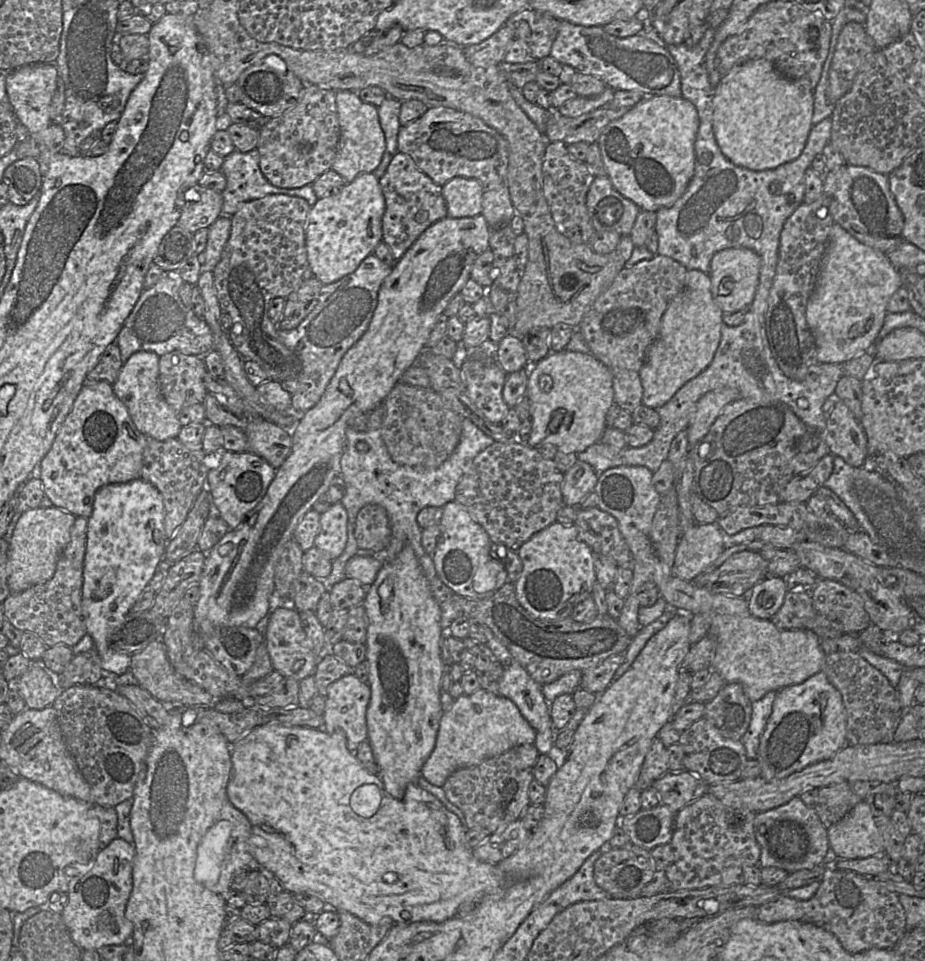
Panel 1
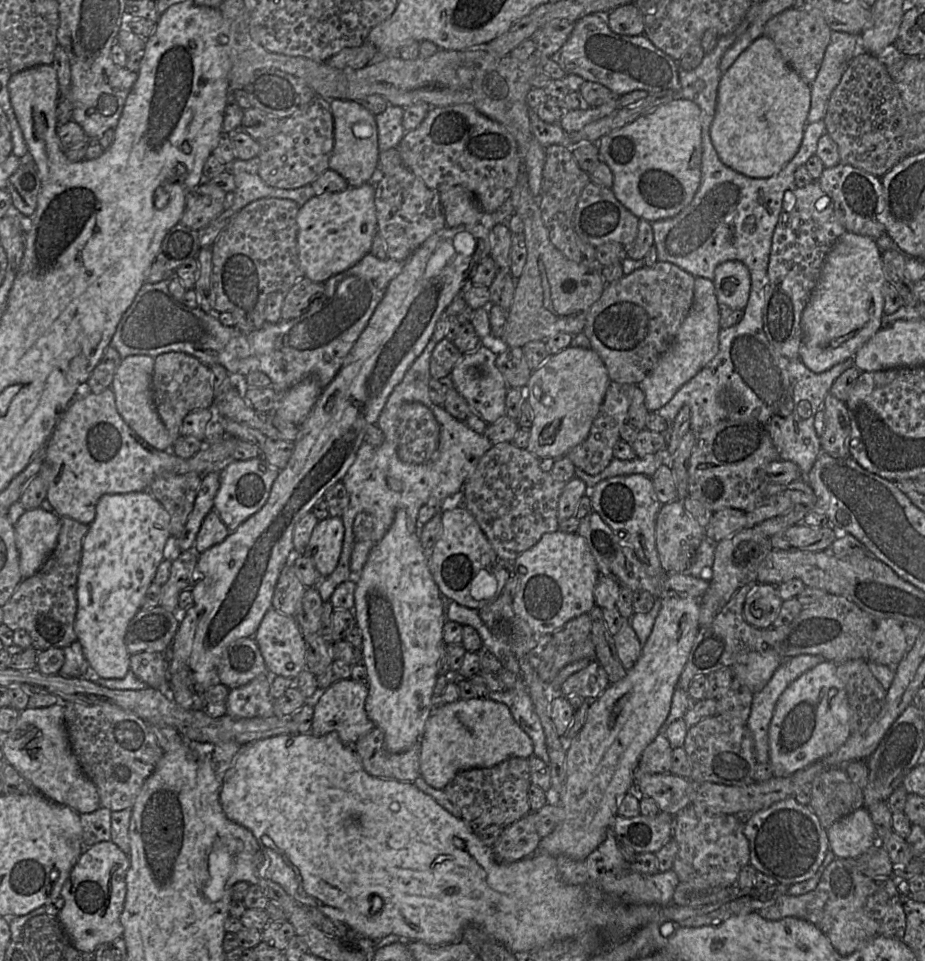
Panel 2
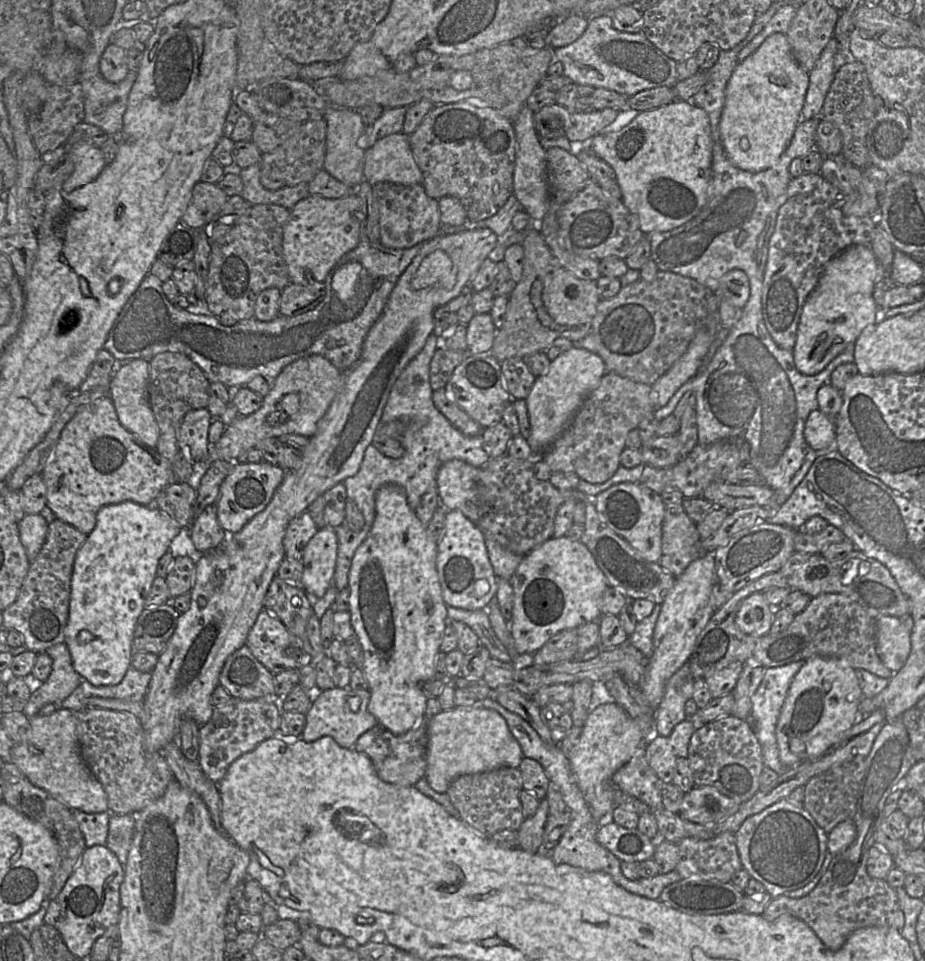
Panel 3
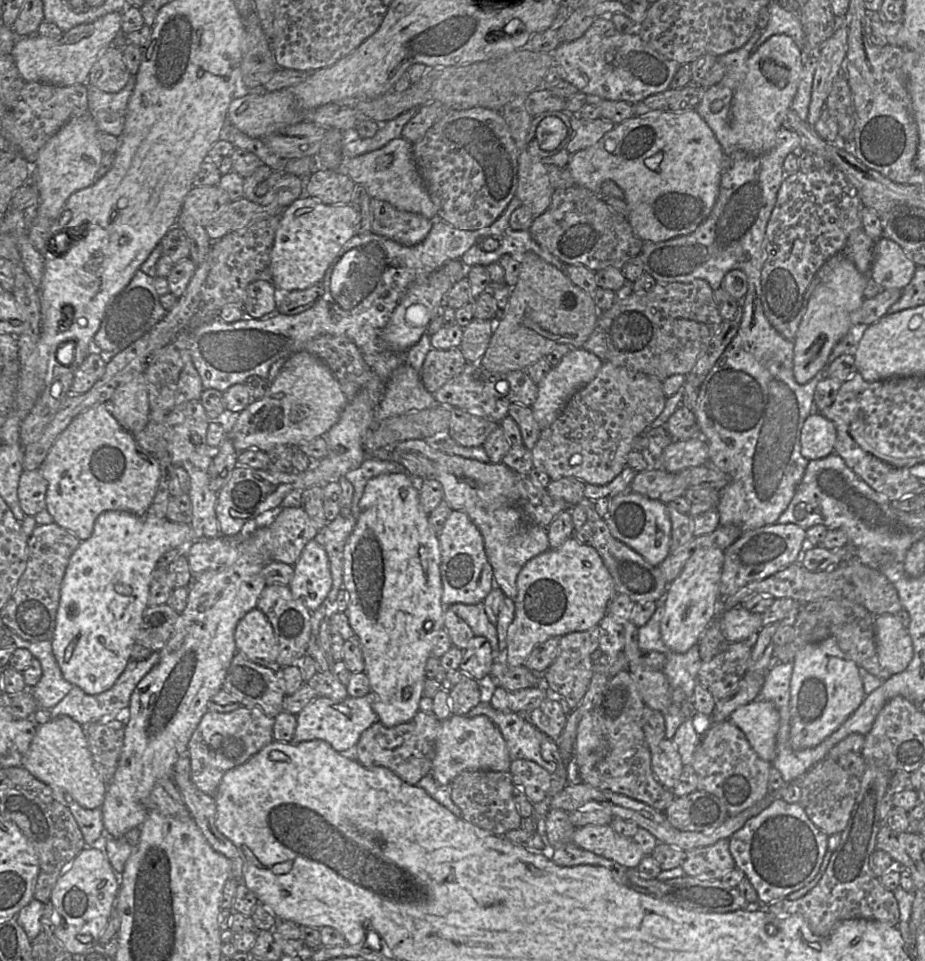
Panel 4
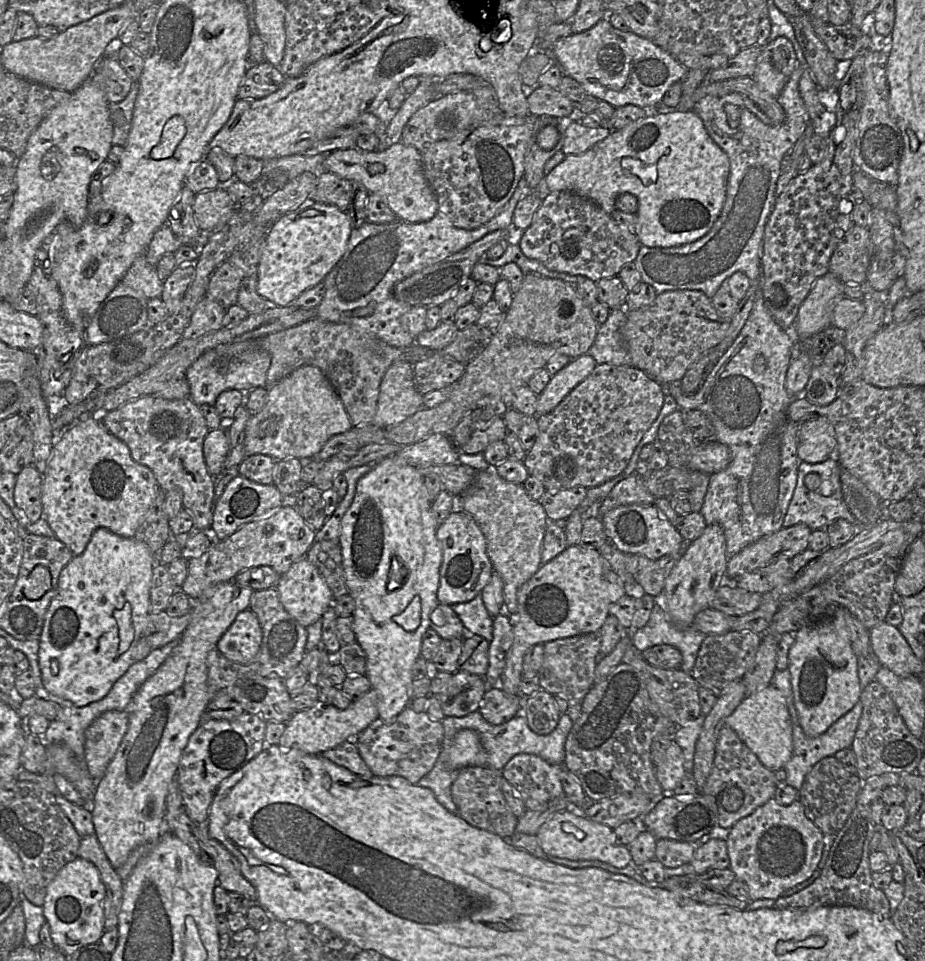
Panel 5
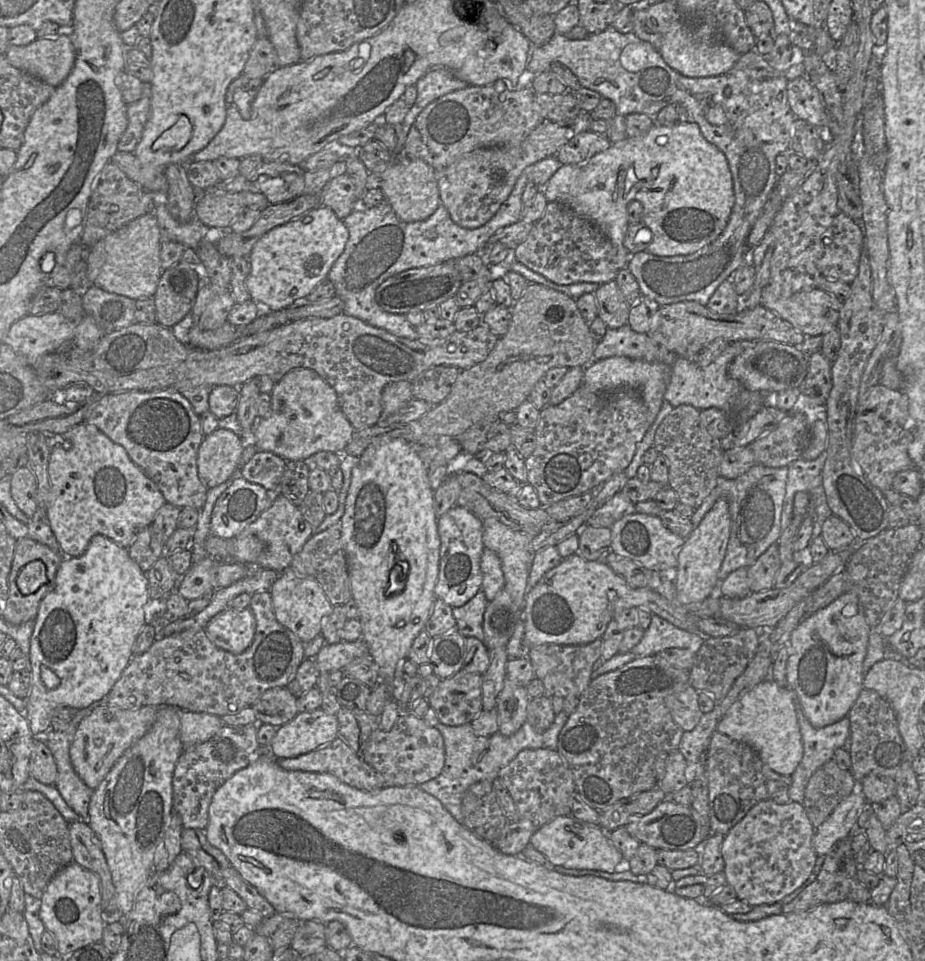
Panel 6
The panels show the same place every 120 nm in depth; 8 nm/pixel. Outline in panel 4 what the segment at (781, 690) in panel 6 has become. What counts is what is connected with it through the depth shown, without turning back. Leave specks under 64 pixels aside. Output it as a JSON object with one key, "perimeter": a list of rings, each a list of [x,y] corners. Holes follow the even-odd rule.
{"perimeter":[[[757,698],[737,708],[729,720],[743,731],[762,760],[773,762],[776,757],[776,735],[780,715],[771,701]]]}

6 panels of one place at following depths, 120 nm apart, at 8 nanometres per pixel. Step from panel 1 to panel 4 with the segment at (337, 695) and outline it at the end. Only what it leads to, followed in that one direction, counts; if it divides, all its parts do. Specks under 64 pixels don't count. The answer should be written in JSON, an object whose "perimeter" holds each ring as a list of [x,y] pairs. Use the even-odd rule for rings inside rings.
{"perimeter":[[[370,691],[363,697],[354,698],[348,696],[344,701],[344,706],[350,708],[349,715],[345,715],[338,709],[344,707],[337,701],[326,697],[317,696],[299,714],[297,714],[297,725],[292,739],[292,743],[301,743],[312,740],[323,740],[331,745],[338,753],[355,750],[360,736],[364,731],[378,721],[378,716],[373,710],[375,694]]]}

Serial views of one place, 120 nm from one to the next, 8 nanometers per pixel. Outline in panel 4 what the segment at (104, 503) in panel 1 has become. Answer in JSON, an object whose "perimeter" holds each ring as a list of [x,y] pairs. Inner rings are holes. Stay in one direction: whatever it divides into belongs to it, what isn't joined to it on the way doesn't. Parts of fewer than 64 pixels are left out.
{"perimeter":[[[116,510],[105,511],[98,516],[92,535],[81,542],[70,557],[61,585],[51,642],[65,680],[88,695],[99,695],[112,688],[131,660],[143,613],[148,607],[151,576],[160,557],[171,549],[193,541],[190,524],[177,524],[167,518],[146,515],[137,517],[130,512]]]}

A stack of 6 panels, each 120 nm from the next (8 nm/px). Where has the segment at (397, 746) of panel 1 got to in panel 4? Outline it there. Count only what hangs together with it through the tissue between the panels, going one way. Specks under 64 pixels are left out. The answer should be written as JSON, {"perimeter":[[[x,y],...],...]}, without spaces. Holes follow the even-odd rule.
{"perimeter":[[[387,473],[371,478],[365,485],[359,502],[359,516],[356,525],[344,547],[343,586],[349,595],[347,610],[349,624],[355,636],[359,639],[364,659],[364,672],[368,677],[370,689],[375,694],[373,710],[378,721],[385,727],[394,727],[410,721],[420,710],[419,702],[423,697],[423,687],[426,680],[425,667],[431,656],[435,638],[441,629],[444,629],[444,613],[446,606],[441,601],[442,581],[440,574],[441,552],[438,534],[431,528],[428,516],[419,499],[419,490],[415,487],[412,477],[408,473]]]}

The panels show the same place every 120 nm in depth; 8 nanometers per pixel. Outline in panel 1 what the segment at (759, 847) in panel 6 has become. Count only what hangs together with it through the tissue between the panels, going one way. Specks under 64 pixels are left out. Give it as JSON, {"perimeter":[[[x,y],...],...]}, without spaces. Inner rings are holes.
{"perimeter":[[[798,796],[779,807],[756,813],[754,832],[761,850],[760,867],[776,867],[790,874],[823,864],[829,849],[827,830],[815,809]]]}

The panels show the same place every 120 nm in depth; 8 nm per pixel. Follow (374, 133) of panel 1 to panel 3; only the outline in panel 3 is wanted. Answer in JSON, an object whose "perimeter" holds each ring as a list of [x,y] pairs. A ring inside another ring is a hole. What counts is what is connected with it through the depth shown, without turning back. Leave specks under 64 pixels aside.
{"perimeter":[[[329,106],[326,109],[324,119],[327,122],[327,132],[326,155],[323,168],[345,185],[357,188],[364,180],[363,169],[366,151],[358,146],[358,140],[364,134],[368,125],[363,123],[357,110],[335,106]]]}

